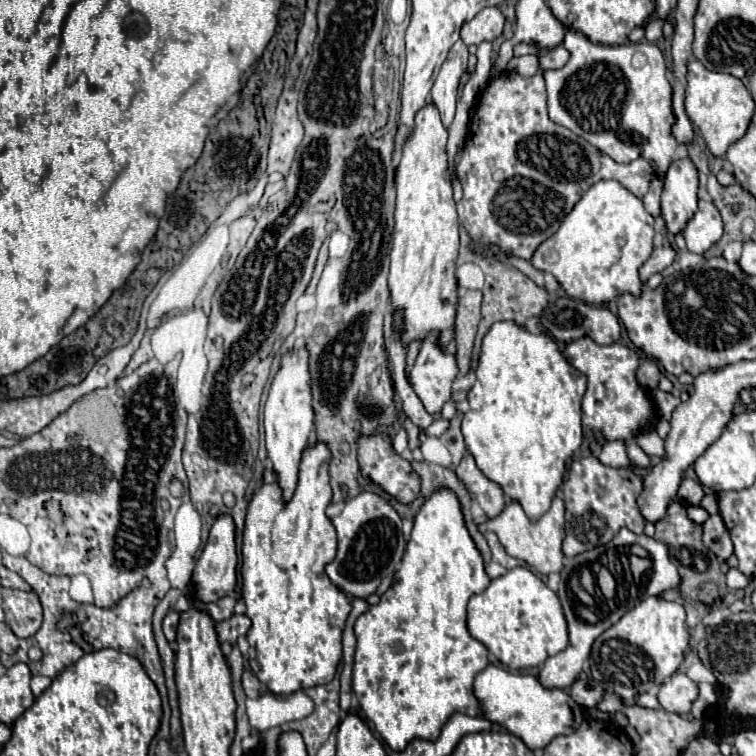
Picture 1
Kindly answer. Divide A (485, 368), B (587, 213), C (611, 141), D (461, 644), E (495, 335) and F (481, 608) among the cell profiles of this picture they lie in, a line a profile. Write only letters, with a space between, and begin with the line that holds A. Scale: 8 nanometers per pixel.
A E
B
C
D
F

